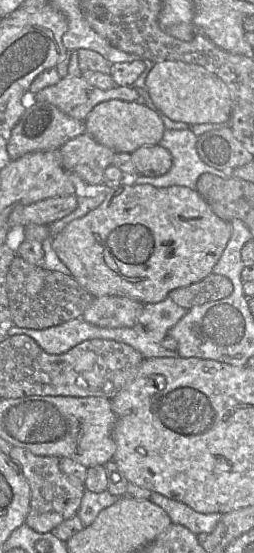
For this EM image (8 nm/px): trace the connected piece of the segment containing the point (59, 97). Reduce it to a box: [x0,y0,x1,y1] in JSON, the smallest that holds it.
[33,75,139,122]

